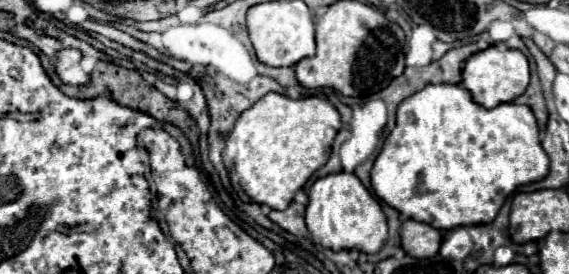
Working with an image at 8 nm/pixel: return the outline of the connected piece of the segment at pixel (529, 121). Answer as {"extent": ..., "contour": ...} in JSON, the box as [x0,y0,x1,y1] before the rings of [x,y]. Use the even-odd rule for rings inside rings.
{"extent":[370,83,548,229],"contour":[[[448,83],[426,85],[398,105],[396,127],[386,137],[370,171],[372,189],[384,203],[398,209],[402,217],[428,223],[434,229],[490,223],[516,187],[546,175],[548,155],[540,145],[538,123],[528,105],[502,103],[496,109],[484,109],[472,101],[468,89]]]}

